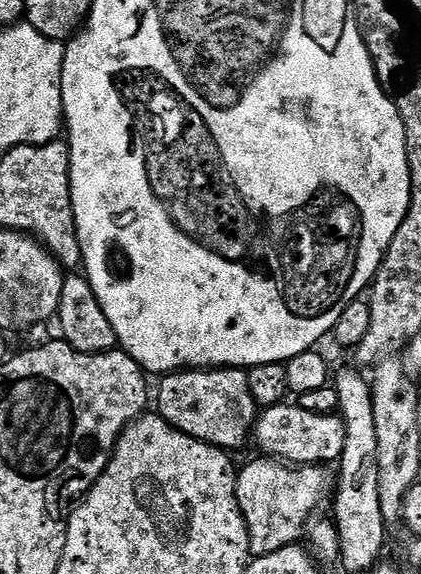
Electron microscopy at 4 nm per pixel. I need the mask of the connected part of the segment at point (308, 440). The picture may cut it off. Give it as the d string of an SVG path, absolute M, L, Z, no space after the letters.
M297 403L275 405L258 414L253 430L253 441L264 449L268 458L292 466L322 465L338 462L345 447L343 418L338 415L305 411Z

